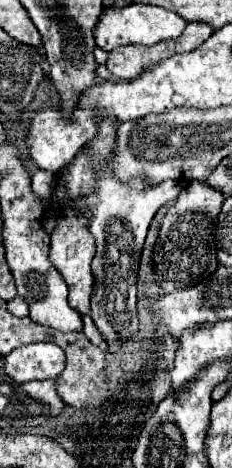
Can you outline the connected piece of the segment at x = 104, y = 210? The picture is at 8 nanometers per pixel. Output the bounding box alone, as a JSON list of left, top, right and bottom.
[73,179,181,351]

